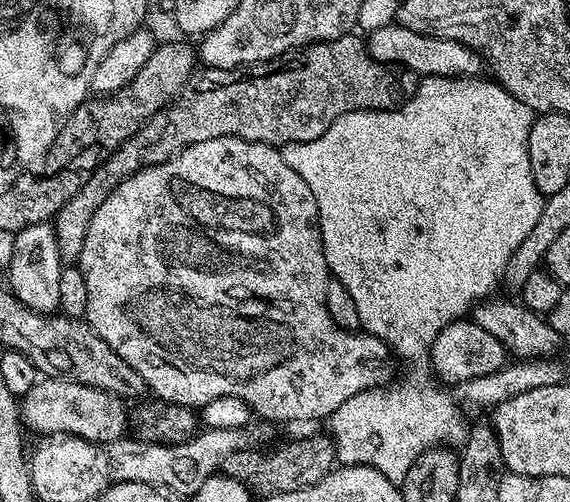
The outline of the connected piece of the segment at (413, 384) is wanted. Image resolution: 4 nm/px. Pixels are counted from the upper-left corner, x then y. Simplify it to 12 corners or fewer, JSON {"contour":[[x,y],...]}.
{"contour":[[428,75],[284,143],[327,270],[407,376],[330,417],[402,484],[462,444],[431,346],[545,196],[537,115]]}

